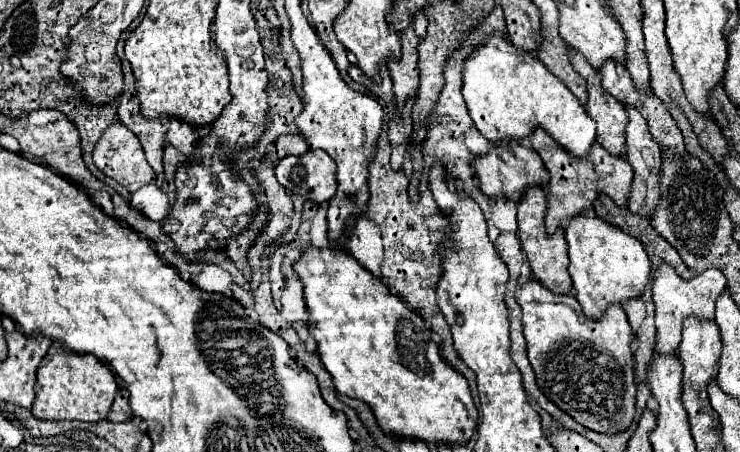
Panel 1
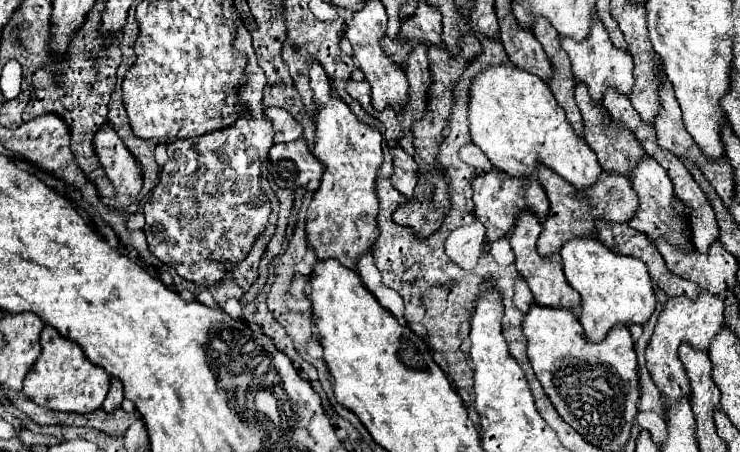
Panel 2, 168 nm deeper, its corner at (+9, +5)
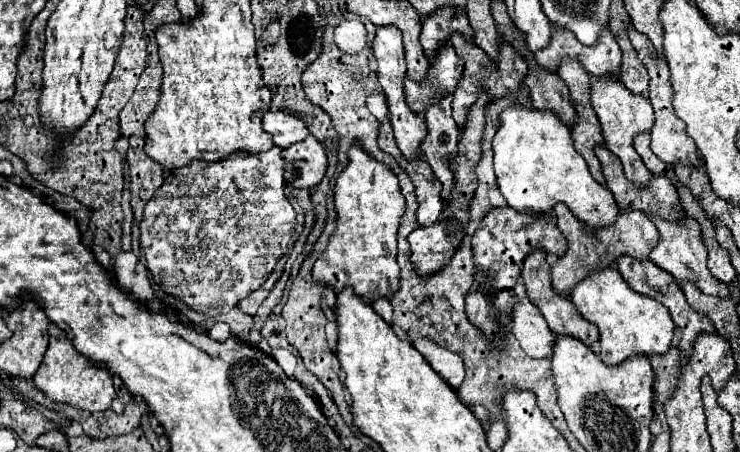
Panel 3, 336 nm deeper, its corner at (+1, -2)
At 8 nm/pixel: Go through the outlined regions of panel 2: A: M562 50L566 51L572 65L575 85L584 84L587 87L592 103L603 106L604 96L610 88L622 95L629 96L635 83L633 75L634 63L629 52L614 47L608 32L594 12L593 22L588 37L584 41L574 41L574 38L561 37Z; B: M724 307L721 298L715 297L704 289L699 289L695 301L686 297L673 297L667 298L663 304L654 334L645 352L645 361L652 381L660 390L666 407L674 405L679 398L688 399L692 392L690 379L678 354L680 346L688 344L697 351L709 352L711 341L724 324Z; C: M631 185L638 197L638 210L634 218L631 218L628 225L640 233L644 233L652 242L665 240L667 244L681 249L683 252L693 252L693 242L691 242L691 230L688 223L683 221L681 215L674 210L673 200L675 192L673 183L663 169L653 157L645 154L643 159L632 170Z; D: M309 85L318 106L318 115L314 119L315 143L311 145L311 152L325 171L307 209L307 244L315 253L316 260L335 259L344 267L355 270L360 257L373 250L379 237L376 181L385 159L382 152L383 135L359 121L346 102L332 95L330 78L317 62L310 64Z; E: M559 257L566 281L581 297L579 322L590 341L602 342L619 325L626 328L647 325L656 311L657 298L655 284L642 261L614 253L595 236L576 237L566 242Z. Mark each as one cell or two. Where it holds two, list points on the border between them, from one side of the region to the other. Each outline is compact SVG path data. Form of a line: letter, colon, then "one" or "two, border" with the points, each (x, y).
A: one
B: one
C: one
D: one
E: one

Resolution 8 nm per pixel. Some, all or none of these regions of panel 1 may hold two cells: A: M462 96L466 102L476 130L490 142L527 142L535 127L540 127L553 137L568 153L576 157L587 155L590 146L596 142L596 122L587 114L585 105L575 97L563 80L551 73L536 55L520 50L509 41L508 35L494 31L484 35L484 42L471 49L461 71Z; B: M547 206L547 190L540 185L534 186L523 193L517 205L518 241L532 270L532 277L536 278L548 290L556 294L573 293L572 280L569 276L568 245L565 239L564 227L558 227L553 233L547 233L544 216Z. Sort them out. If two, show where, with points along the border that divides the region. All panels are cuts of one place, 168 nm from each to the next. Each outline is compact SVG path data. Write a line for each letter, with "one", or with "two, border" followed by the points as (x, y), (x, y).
A: one
B: one

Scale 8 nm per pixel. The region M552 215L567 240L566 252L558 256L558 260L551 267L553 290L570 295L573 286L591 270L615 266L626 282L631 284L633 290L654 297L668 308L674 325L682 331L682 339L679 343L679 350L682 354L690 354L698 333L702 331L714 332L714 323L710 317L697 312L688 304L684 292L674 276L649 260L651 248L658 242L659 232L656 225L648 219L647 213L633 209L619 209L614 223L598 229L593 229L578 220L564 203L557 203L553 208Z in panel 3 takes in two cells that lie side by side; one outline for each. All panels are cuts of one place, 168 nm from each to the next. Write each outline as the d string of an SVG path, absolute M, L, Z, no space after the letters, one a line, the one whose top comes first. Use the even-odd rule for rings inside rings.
M557 203L553 208L552 215L567 240L566 252L558 256L558 260L551 267L553 290L562 294L570 295L573 286L591 270L614 266L618 256L628 254L637 259L649 259L651 248L657 244L659 239L656 225L648 219L647 213L638 210L619 209L614 223L598 229L593 229L578 220L564 203Z
M628 254L618 256L616 264L614 265L622 274L623 278L631 284L633 290L647 296L654 297L658 302L662 302L663 306L668 308L674 325L678 326L682 331L681 340L679 343L679 350L682 354L689 355L694 344L694 340L698 337L698 333L702 331L714 332L714 323L709 316L705 316L701 312L694 310L690 304L688 304L684 292L682 292L679 283L677 283L674 276L670 272L658 267L652 260L649 259L637 259Z

